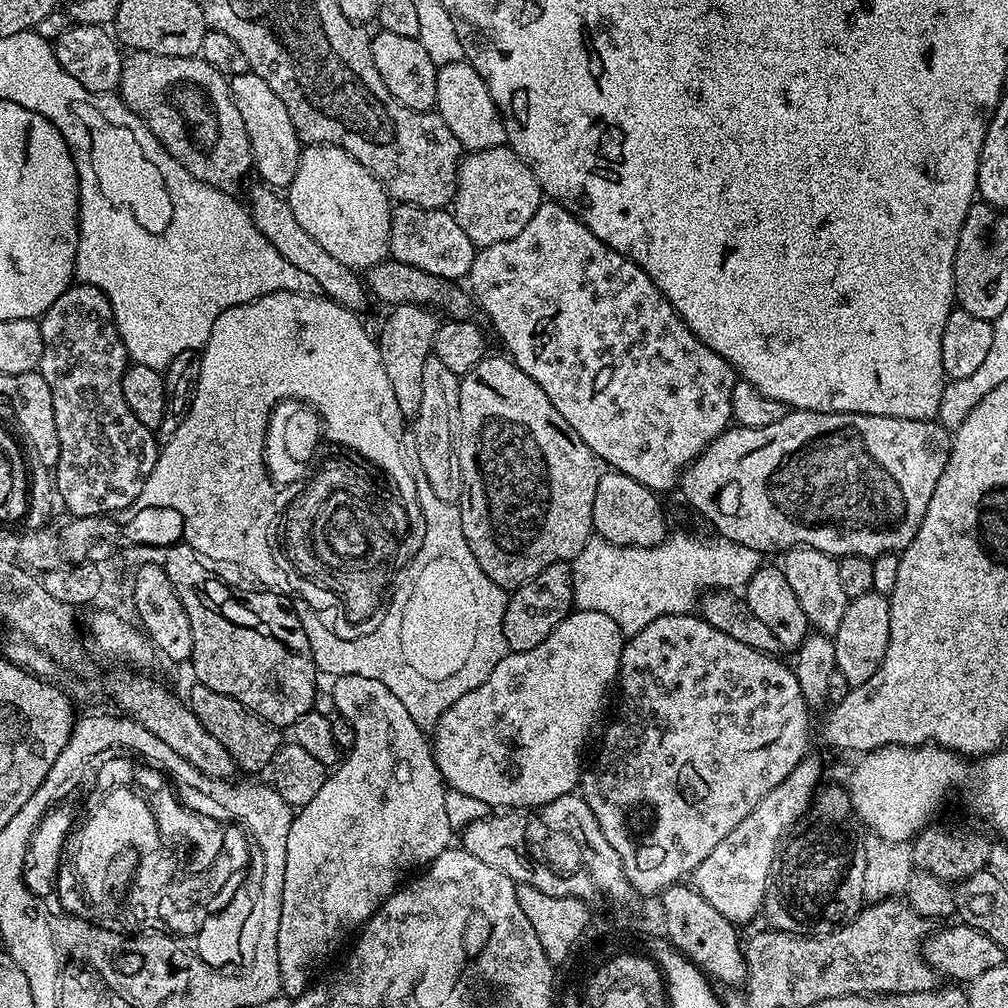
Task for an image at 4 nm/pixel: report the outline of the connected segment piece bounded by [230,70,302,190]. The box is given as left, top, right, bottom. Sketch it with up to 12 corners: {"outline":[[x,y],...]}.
{"outline":[[254,74],[231,77],[255,175],[286,190],[302,145],[290,110]]}

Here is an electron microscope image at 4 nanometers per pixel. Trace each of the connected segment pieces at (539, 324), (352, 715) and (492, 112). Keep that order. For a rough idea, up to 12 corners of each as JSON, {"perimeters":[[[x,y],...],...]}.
{"perimeters":[[[560,204],[479,249],[503,351],[665,494],[738,377]],[[378,678],[293,815],[280,990],[453,843],[429,737]],[[467,60],[437,67],[434,111],[461,149],[505,147],[486,82]]]}

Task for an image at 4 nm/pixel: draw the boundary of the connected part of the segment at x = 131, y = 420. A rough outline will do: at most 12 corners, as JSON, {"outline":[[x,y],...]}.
{"outline":[[76,282],[38,323],[54,394],[55,495],[123,513],[156,465],[102,290]]}

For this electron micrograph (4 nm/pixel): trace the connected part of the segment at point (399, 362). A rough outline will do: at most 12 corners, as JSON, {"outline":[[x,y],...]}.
{"outline":[[397,304],[380,328],[379,356],[398,410],[422,406],[422,370],[442,320]]}

